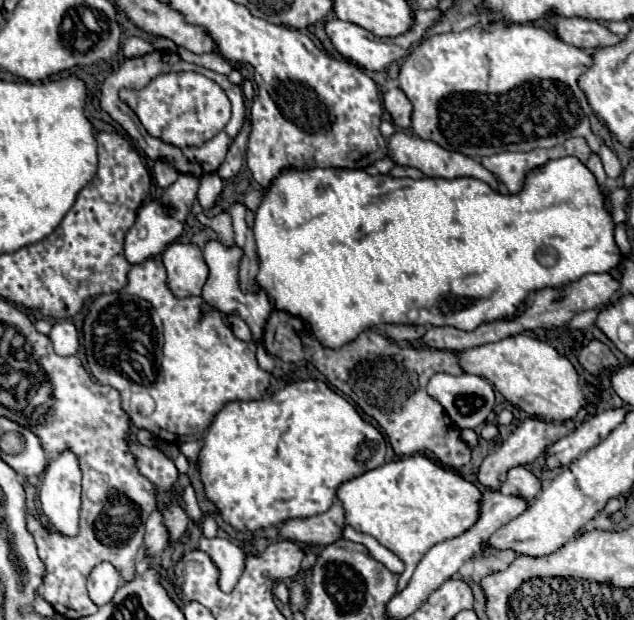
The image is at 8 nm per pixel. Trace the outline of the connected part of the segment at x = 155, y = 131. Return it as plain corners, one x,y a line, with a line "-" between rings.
198,72
160,74
142,90
120,90
120,98
134,110
150,136
176,148
202,146
212,140
228,124
232,112
224,90

